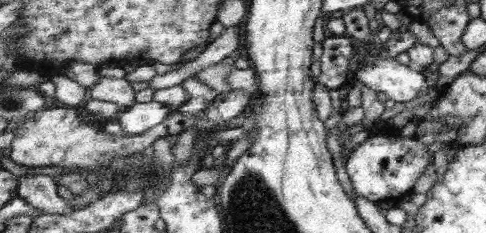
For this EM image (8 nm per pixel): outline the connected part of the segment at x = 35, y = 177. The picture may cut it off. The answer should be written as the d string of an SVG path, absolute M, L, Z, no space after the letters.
M26 174L18 177L17 196L30 206L48 214L70 214L69 203L58 195L58 182L46 174Z

